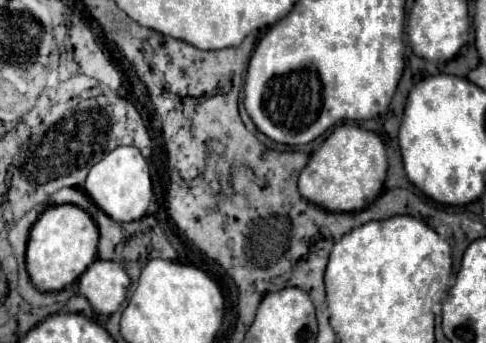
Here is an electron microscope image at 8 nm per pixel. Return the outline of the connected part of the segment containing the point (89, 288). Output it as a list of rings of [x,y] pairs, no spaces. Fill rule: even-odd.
[[[97,259],[79,279],[79,293],[101,315],[111,315],[125,301],[131,281],[125,269],[115,261]]]

